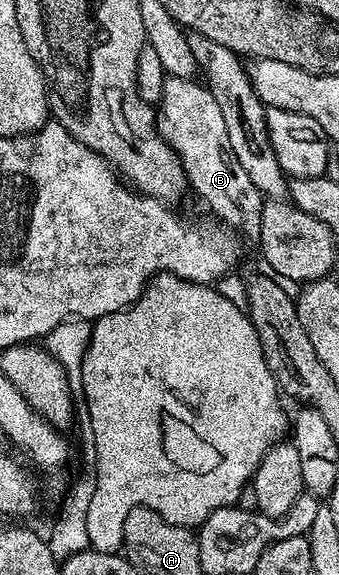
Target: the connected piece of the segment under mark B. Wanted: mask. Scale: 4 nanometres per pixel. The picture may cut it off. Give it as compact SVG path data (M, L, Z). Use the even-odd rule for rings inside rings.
M172 76L163 80L155 129L180 159L189 188L196 191L217 216L215 218L239 236L244 235L250 243L256 243L264 198L232 151L228 127L215 96L201 82L196 82L191 78Z

